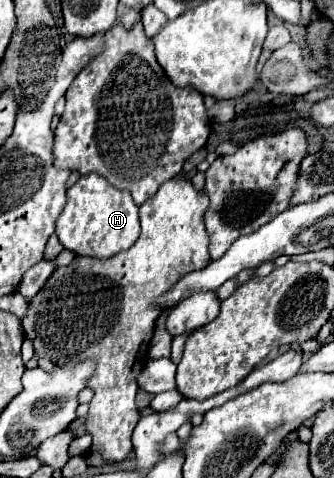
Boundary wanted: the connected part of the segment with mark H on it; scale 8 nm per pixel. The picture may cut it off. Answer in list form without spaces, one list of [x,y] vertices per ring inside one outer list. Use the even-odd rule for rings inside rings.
[[[89,173],[81,177],[67,191],[67,205],[57,219],[55,235],[61,245],[75,255],[109,259],[119,251],[133,247],[139,237],[139,207],[135,205],[129,191],[119,191],[109,185],[101,175]]]

